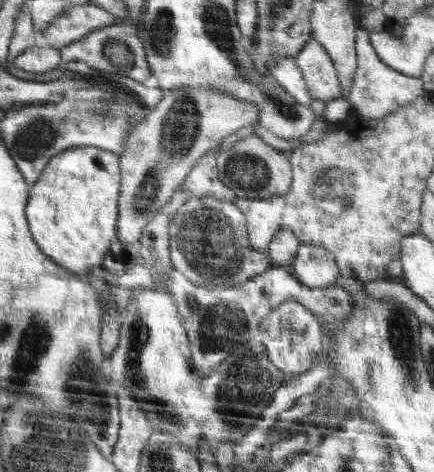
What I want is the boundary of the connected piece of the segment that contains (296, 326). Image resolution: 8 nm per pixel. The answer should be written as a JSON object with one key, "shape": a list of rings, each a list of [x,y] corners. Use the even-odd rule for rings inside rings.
{"shape":[[[284,300],[261,320],[257,339],[266,347],[270,362],[288,379],[312,368],[315,356],[319,356],[324,349],[325,331],[310,309],[295,300]]]}

